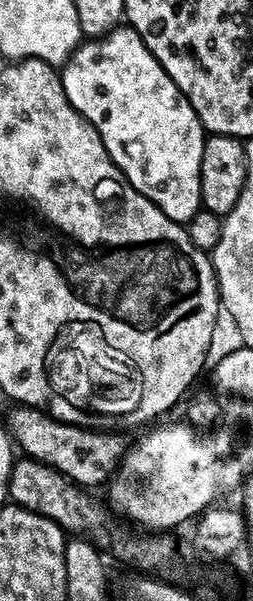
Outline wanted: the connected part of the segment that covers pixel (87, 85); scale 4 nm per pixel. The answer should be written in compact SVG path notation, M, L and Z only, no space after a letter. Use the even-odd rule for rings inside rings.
M118 26L113 31L96 38L86 39L77 48L60 69L63 90L71 106L99 134L107 154L112 158L115 167L125 175L127 182L146 196L167 218L178 224L188 225L189 221L201 207L201 163L203 146L207 135L199 122L199 114L183 98L179 86L171 82L167 70L147 50L143 38L135 29Z

